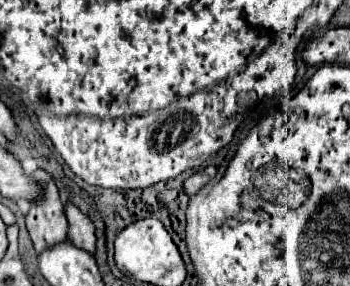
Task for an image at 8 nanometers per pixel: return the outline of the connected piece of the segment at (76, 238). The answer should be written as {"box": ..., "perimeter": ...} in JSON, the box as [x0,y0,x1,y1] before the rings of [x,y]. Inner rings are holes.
{"box":[65,203,95,253],"perimeter":[[[65,203],[65,215],[69,221],[69,231],[67,231],[67,239],[81,247],[87,249],[89,253],[95,251],[95,227],[91,223],[91,219],[87,215],[83,215],[73,203]]]}

